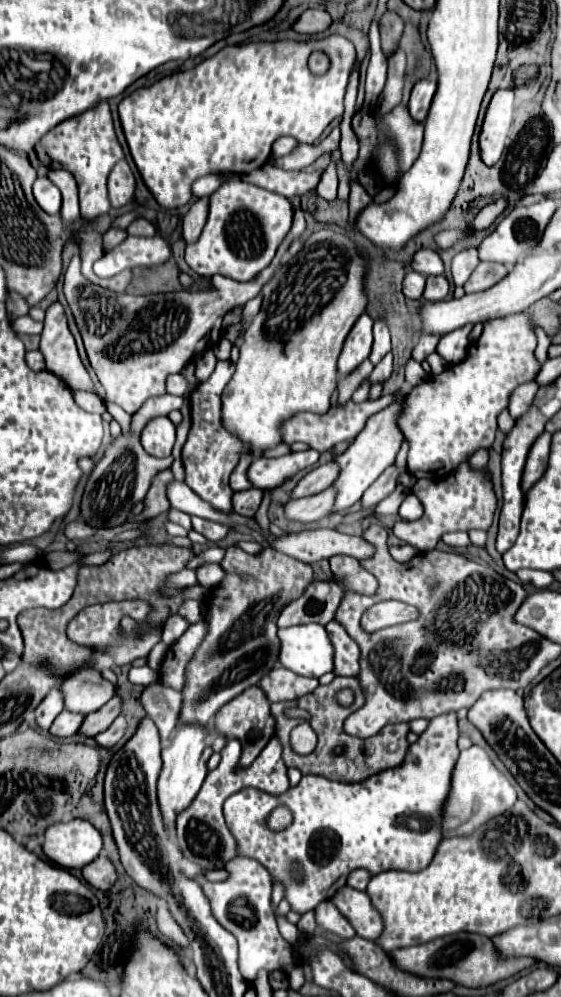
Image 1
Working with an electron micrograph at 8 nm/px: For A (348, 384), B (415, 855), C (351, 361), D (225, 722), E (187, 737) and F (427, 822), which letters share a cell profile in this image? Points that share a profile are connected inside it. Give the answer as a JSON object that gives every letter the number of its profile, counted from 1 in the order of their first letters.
{"A":1,"B":2,"C":3,"D":4,"E":5,"F":2}

